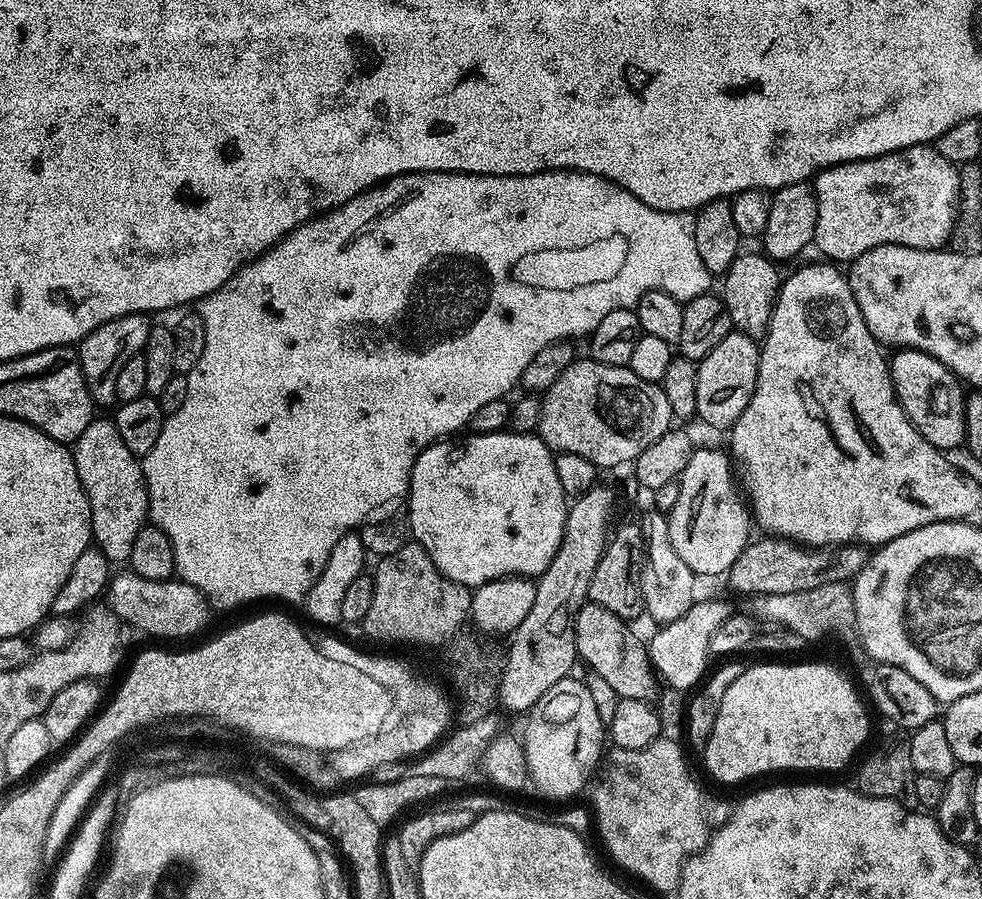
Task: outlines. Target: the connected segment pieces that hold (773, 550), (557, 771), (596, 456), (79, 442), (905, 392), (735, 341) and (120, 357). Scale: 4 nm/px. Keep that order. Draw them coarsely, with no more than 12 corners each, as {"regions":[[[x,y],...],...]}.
{"regions":[[[753,539],[726,573],[740,592],[792,594],[851,581],[851,542]],[[556,682],[522,735],[533,785],[556,800],[593,779],[606,725],[587,683]],[[591,358],[543,393],[538,435],[600,470],[673,427],[660,384]],[[111,420],[73,443],[95,547],[125,563],[148,520],[139,457]],[[917,348],[890,356],[910,422],[936,448],[965,443],[961,381]],[[730,331],[698,370],[696,416],[731,429],[758,382],[761,345]],[[115,316],[78,345],[93,405],[117,403],[118,374],[152,329]]]}

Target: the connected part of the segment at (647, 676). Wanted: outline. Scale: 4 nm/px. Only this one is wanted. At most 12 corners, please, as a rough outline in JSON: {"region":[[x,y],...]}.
{"region":[[584,603],[576,654],[617,696],[651,701],[648,649],[610,610]]}

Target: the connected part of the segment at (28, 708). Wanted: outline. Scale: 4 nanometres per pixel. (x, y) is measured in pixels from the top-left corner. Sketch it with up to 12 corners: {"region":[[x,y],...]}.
{"region":[[94,613],[56,652],[22,670],[22,718],[62,686],[119,666],[122,621]]}

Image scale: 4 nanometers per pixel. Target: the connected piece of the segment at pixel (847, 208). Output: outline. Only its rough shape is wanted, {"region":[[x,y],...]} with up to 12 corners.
{"region":[[927,144],[817,172],[814,248],[949,243],[957,165]]}

